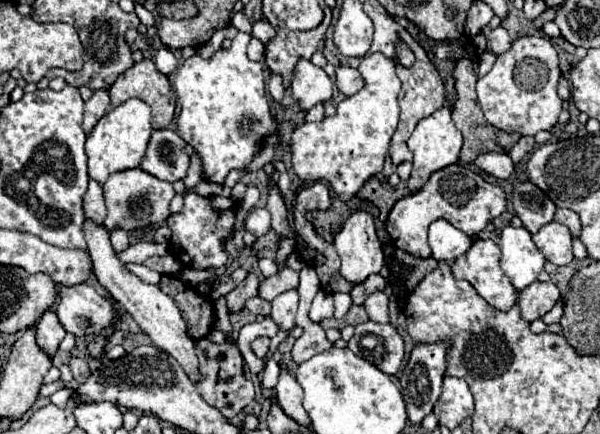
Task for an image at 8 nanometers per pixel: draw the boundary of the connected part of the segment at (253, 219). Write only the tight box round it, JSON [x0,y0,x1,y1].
[246,207,270,237]

